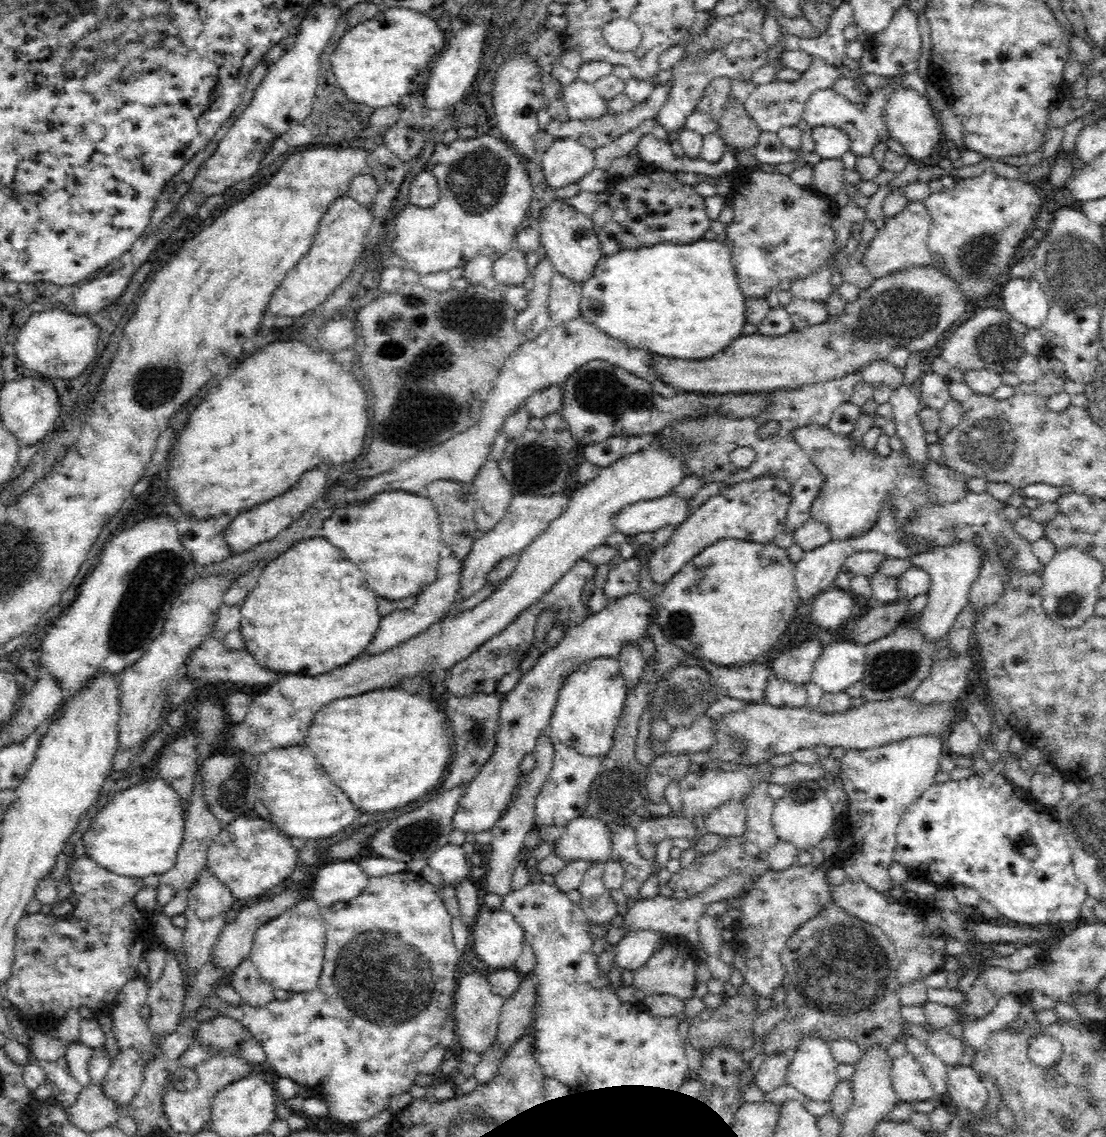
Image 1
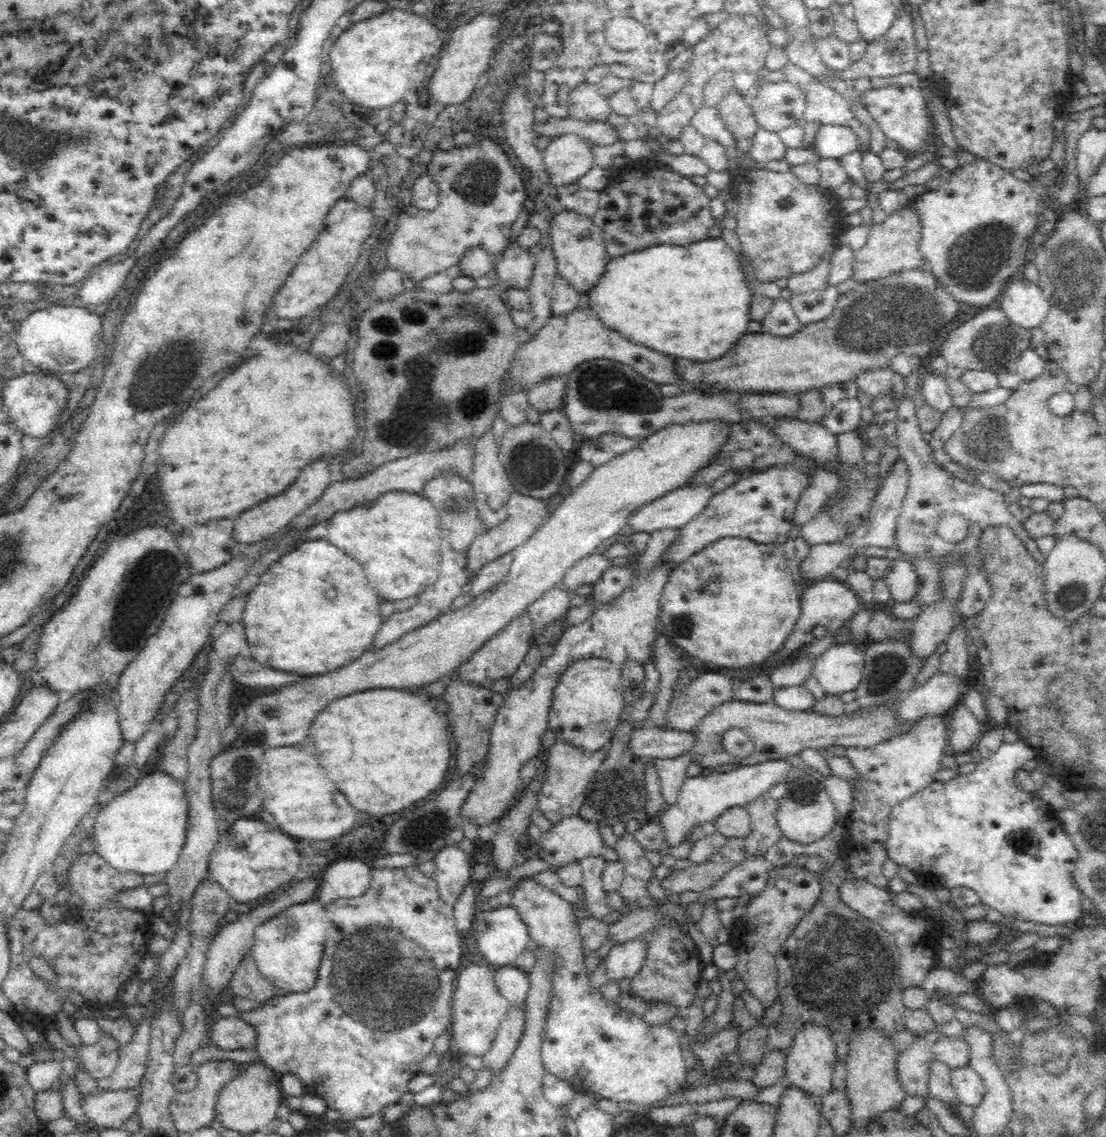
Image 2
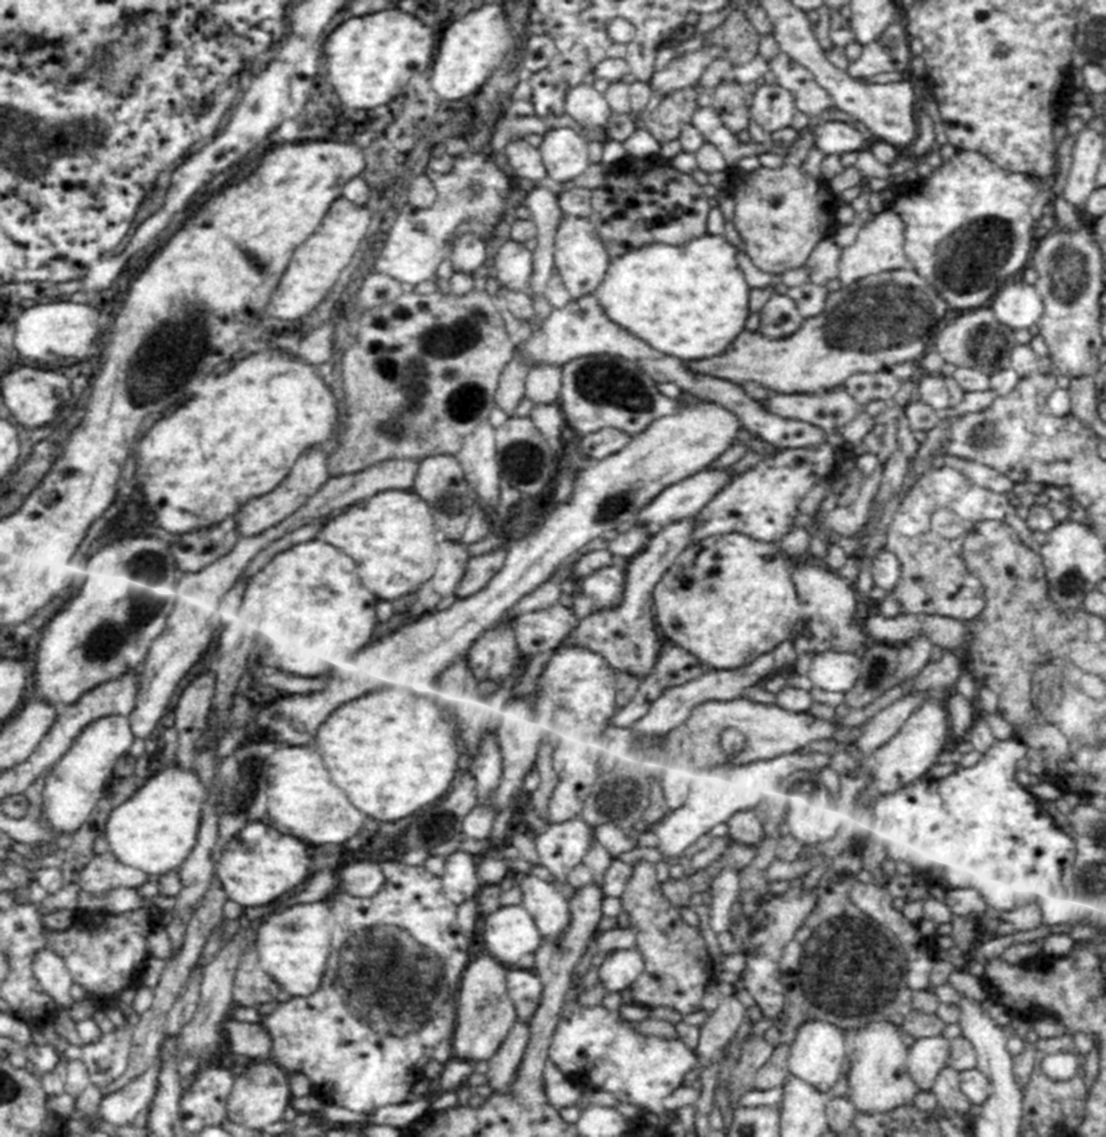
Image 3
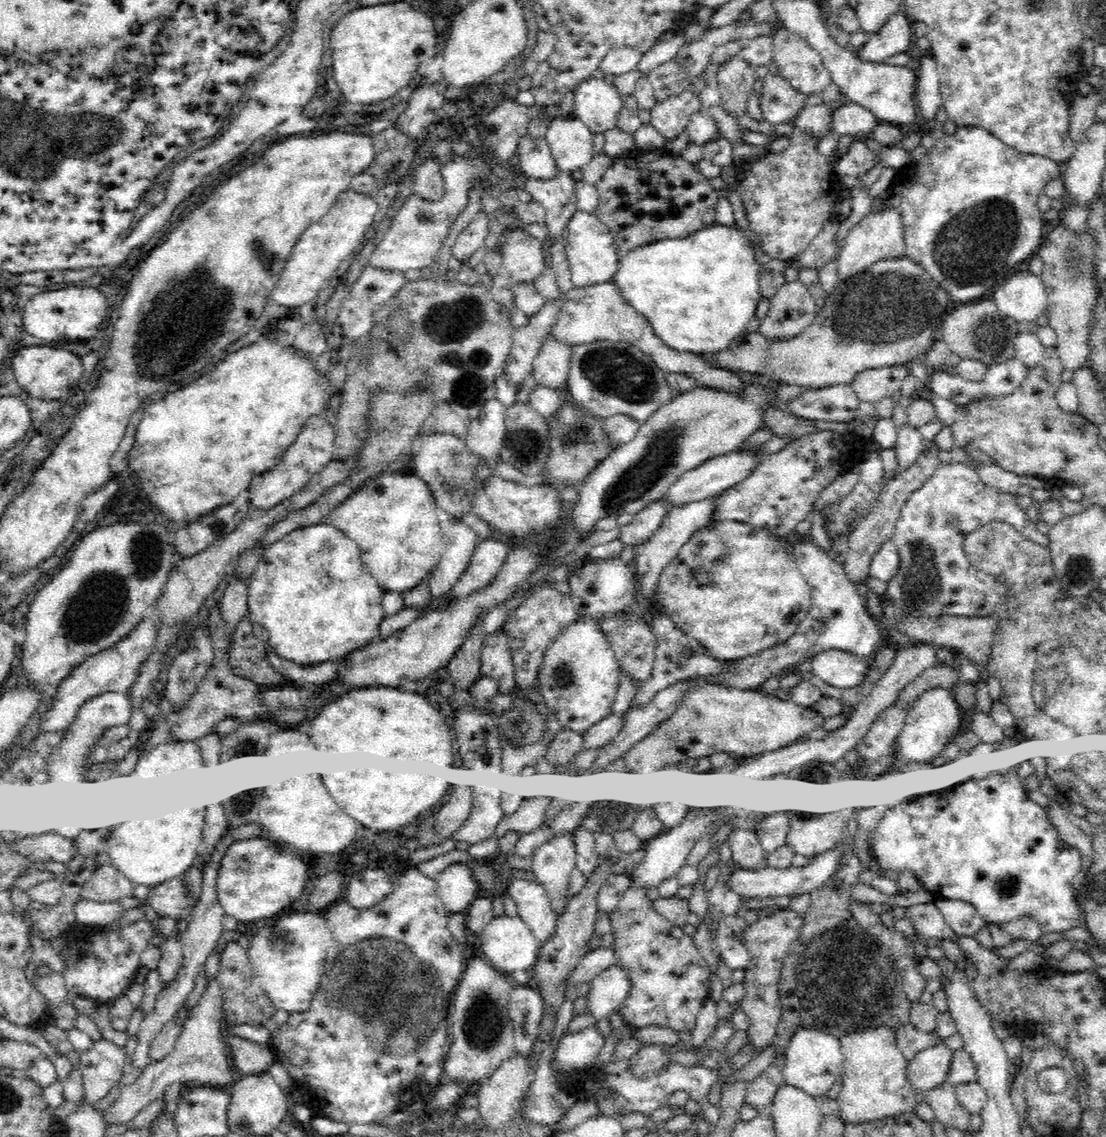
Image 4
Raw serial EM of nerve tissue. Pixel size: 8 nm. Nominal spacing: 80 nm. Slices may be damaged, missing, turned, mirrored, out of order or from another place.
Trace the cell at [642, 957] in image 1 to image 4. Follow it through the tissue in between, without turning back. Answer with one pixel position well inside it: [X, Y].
[608, 992]

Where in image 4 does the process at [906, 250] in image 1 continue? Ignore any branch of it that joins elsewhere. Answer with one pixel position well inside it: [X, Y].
[880, 237]

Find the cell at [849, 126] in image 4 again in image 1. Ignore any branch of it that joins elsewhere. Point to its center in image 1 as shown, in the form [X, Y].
[830, 143]

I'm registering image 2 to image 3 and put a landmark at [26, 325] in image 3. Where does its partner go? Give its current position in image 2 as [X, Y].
[32, 327]

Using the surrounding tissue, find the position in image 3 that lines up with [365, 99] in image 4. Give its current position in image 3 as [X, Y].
[359, 106]

